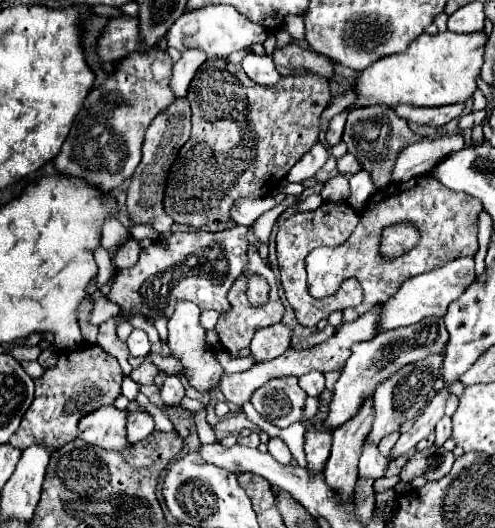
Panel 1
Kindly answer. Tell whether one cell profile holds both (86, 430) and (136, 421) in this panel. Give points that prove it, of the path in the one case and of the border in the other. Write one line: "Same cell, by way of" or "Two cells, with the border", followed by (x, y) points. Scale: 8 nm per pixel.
Two cells, with the border (129, 412), (128, 416), (126, 416), (126, 428), (127, 439), (129, 440), (129, 443), (131, 445)

